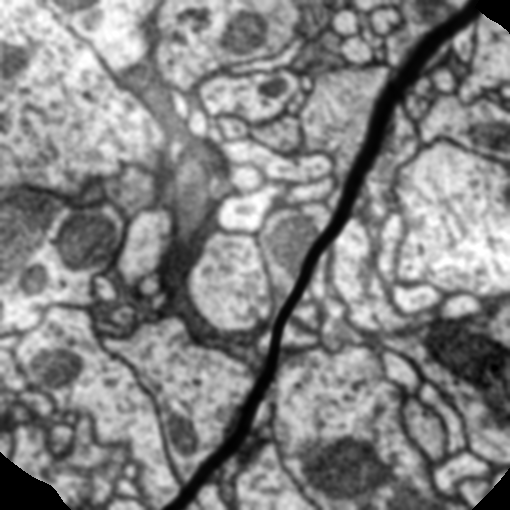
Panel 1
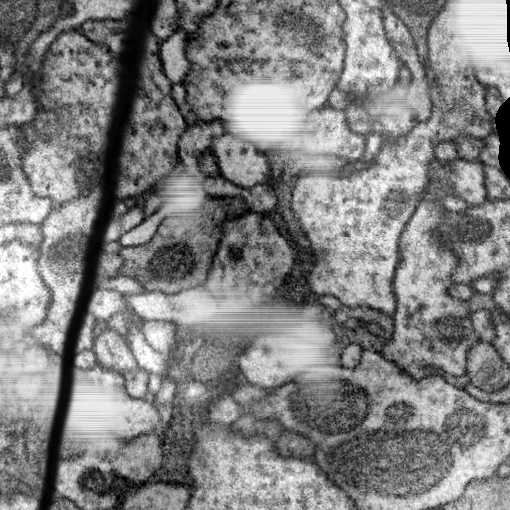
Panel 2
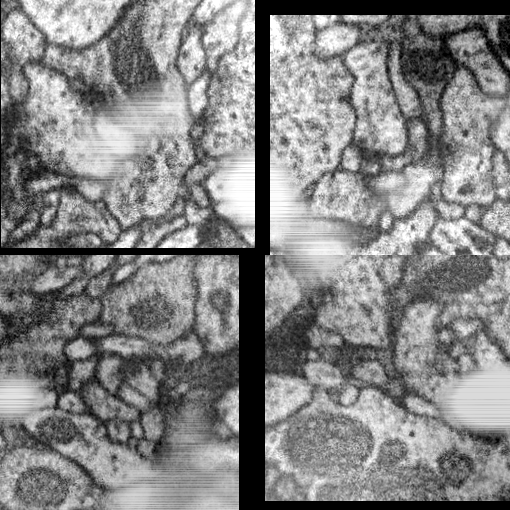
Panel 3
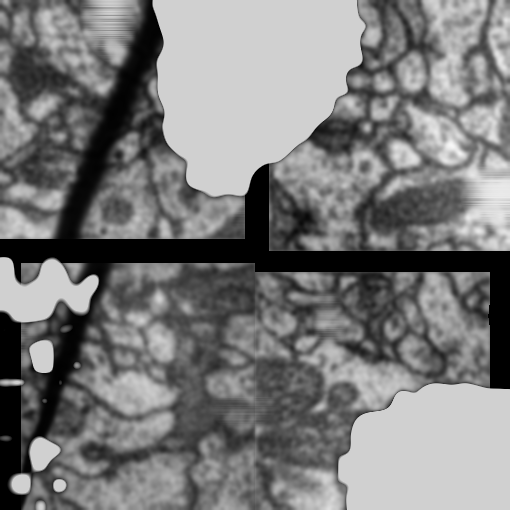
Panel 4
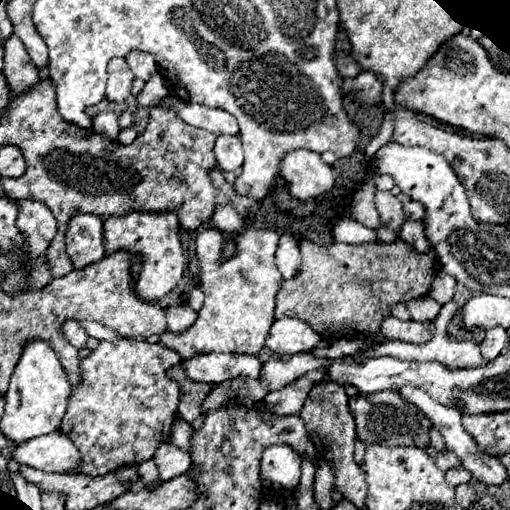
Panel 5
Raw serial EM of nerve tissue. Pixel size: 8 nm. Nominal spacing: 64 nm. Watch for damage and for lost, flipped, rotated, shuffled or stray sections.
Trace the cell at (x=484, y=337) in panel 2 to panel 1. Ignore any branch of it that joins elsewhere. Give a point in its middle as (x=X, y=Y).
(x=40, y=407)

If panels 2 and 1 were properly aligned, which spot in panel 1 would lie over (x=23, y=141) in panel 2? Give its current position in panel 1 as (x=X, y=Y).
(x=491, y=173)

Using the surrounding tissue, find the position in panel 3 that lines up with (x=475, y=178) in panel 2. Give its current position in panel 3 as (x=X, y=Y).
(x=483, y=246)

